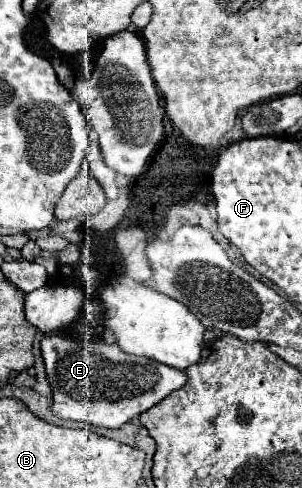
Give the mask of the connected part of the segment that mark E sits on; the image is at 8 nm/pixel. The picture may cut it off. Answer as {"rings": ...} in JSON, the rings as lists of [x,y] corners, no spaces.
{"rings":[[[58,331],[46,333],[42,339],[40,349],[46,377],[52,387],[50,407],[60,419],[118,429],[186,383],[184,371],[174,371],[172,367],[162,367],[150,359],[126,355],[118,351],[116,345],[106,345],[100,337],[93,337],[90,342],[78,343]]]}

